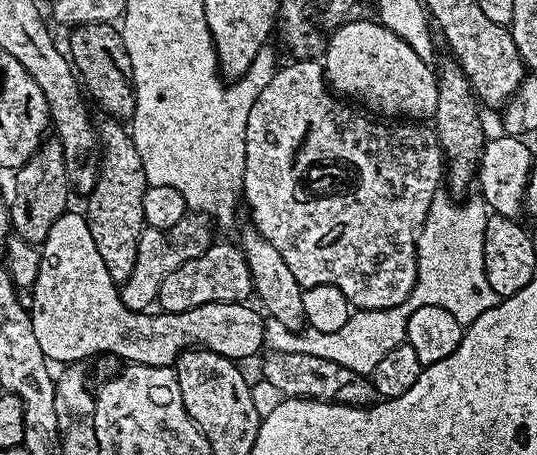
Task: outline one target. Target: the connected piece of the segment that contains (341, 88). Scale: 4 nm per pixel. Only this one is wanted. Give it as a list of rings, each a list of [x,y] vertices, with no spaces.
[[[351,18],[335,30],[339,31],[331,39],[329,36],[324,47],[324,70],[330,90],[355,104],[363,103],[358,105],[367,112],[375,111],[370,113],[378,117],[391,115],[394,121],[429,120],[437,105],[437,80],[432,67],[430,71],[430,63],[418,56],[408,41],[371,19]]]

